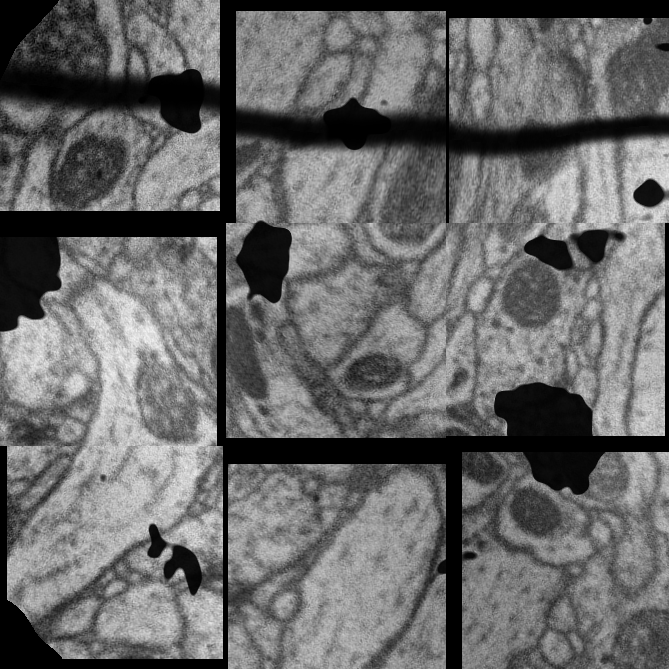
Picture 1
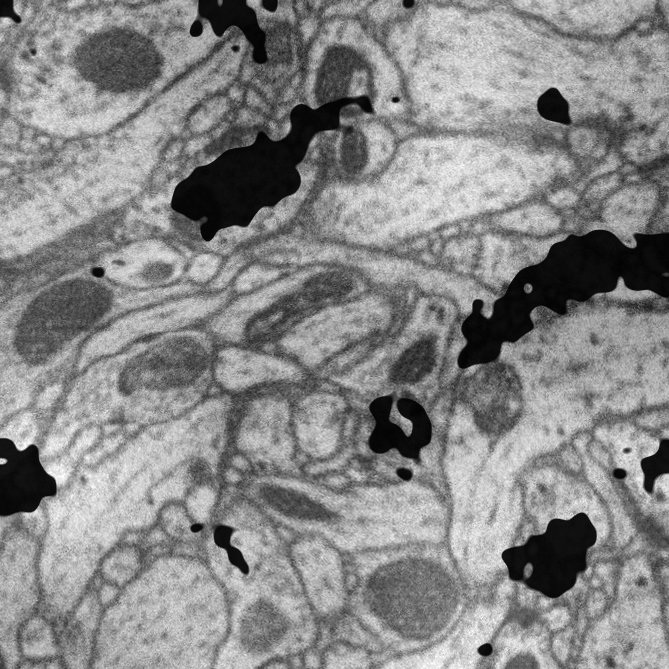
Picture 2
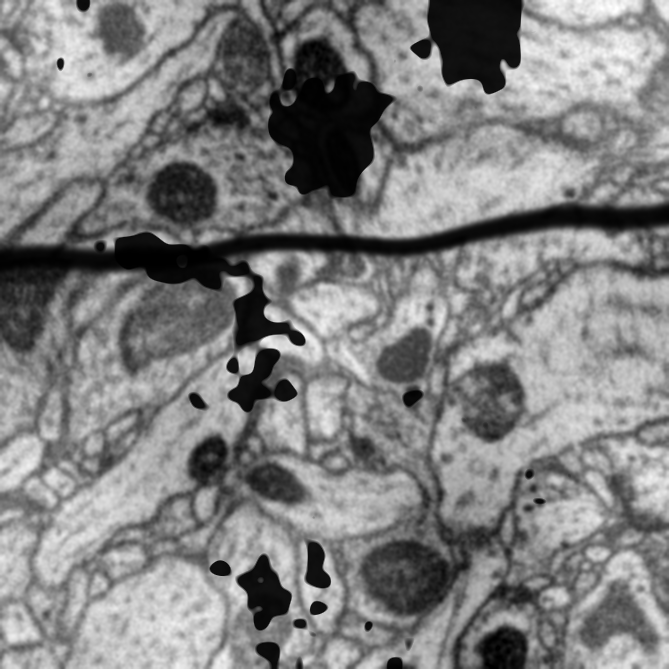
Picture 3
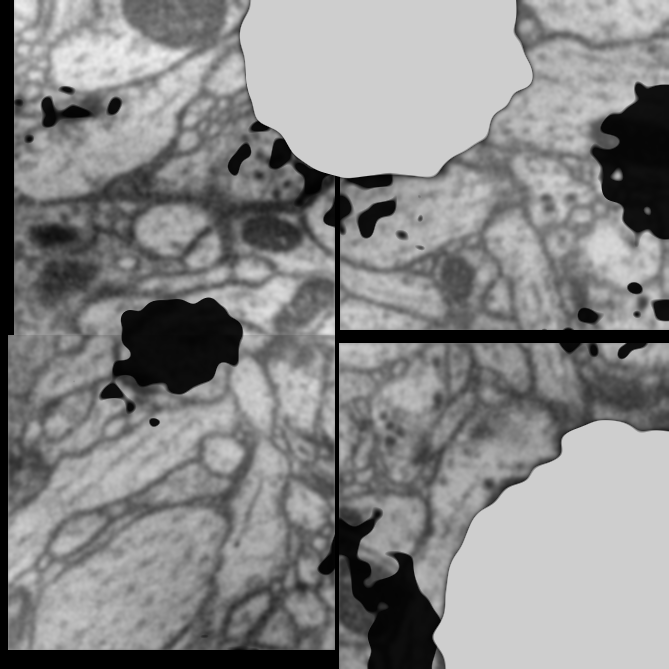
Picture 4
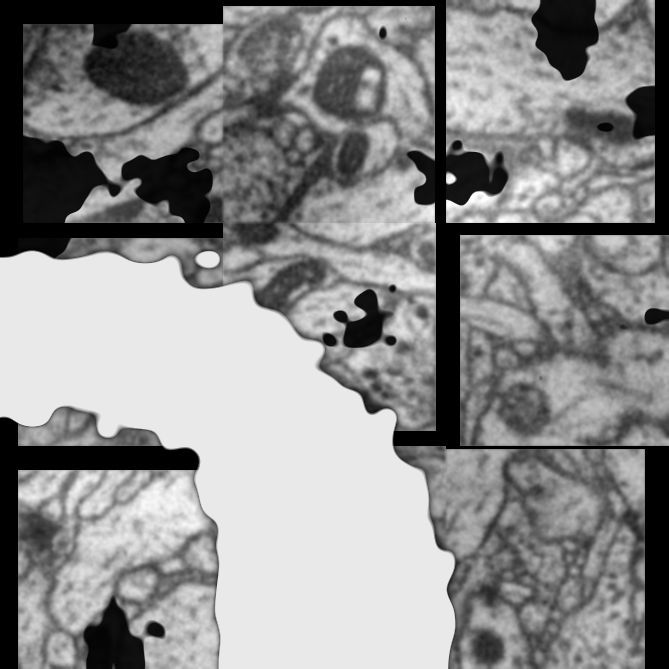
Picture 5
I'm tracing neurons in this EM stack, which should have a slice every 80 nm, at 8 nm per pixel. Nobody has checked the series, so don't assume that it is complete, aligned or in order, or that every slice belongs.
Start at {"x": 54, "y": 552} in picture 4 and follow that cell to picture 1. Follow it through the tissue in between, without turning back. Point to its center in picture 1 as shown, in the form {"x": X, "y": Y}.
{"x": 323, "y": 82}

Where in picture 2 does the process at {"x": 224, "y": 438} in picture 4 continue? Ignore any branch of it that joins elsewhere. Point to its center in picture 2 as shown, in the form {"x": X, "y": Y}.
{"x": 200, "y": 507}

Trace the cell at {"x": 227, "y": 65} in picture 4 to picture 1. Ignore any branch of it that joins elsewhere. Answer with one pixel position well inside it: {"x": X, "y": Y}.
{"x": 584, "y": 384}

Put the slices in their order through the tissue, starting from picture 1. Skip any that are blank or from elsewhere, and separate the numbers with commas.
1, 3, 2, 5, 4

